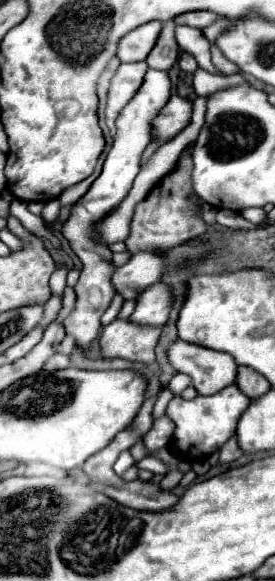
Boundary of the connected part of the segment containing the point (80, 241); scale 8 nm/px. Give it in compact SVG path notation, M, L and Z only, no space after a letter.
M148 70L146 72L144 84L140 86L136 96L128 102L128 106L124 108L124 112L120 112L120 116L116 120L118 132L116 132L112 150L108 152L108 158L104 162L102 174L94 180L90 190L74 204L70 218L62 226L64 238L70 242L72 250L76 252L76 256L84 264L84 268L80 272L80 280L78 280L78 284L74 288L76 296L78 296L76 298L76 308L64 320L64 328L66 328L66 334L74 336L76 344L80 344L84 348L90 346L92 340L96 340L96 336L98 336L98 332L102 328L100 316L110 306L110 300L114 296L112 284L110 284L110 276L114 272L114 266L110 264L112 252L108 248L102 248L100 244L94 242L92 230L94 230L96 222L102 216L106 216L108 212L112 212L112 208L116 208L124 200L124 196L128 194L128 188L132 186L132 180L140 172L140 156L142 156L144 148L148 146L148 140L150 140L150 134L152 134L150 132L152 130L152 120L166 106L166 102L170 98L170 90L172 90L172 82L170 82L168 72L162 72L162 70Z

